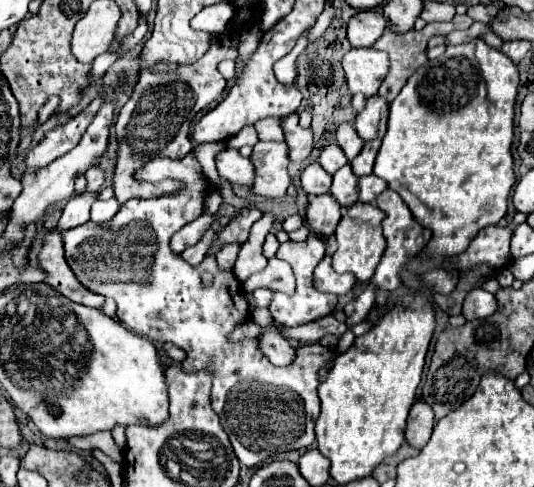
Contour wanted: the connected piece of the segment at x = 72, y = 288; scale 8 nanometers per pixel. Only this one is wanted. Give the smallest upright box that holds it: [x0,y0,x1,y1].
[40,229,106,309]

